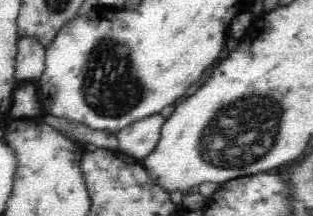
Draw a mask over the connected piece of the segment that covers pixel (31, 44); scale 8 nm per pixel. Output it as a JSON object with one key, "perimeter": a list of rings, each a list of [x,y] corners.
{"perimeter":[[[31,37],[17,41],[16,78],[18,83],[34,82],[44,71],[47,50]]]}

